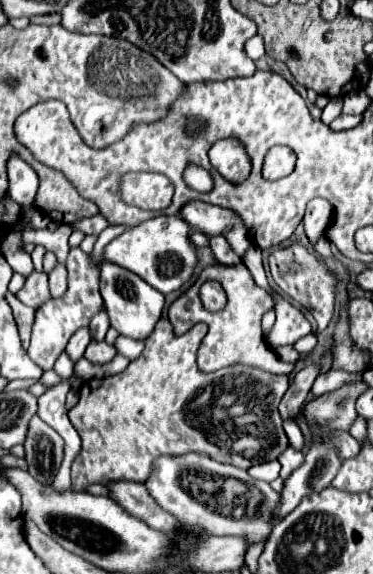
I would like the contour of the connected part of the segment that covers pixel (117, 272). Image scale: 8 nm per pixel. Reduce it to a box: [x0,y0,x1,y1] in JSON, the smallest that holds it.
[101,261,163,341]

